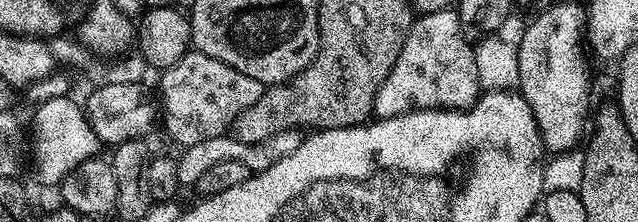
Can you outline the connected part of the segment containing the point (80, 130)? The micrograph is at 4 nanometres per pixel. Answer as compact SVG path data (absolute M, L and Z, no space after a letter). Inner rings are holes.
M68 94L46 98L37 107L31 127L31 159L37 162L37 179L47 186L56 188L61 180L83 161L94 158L103 147L93 124L85 114L82 104L69 99Z

